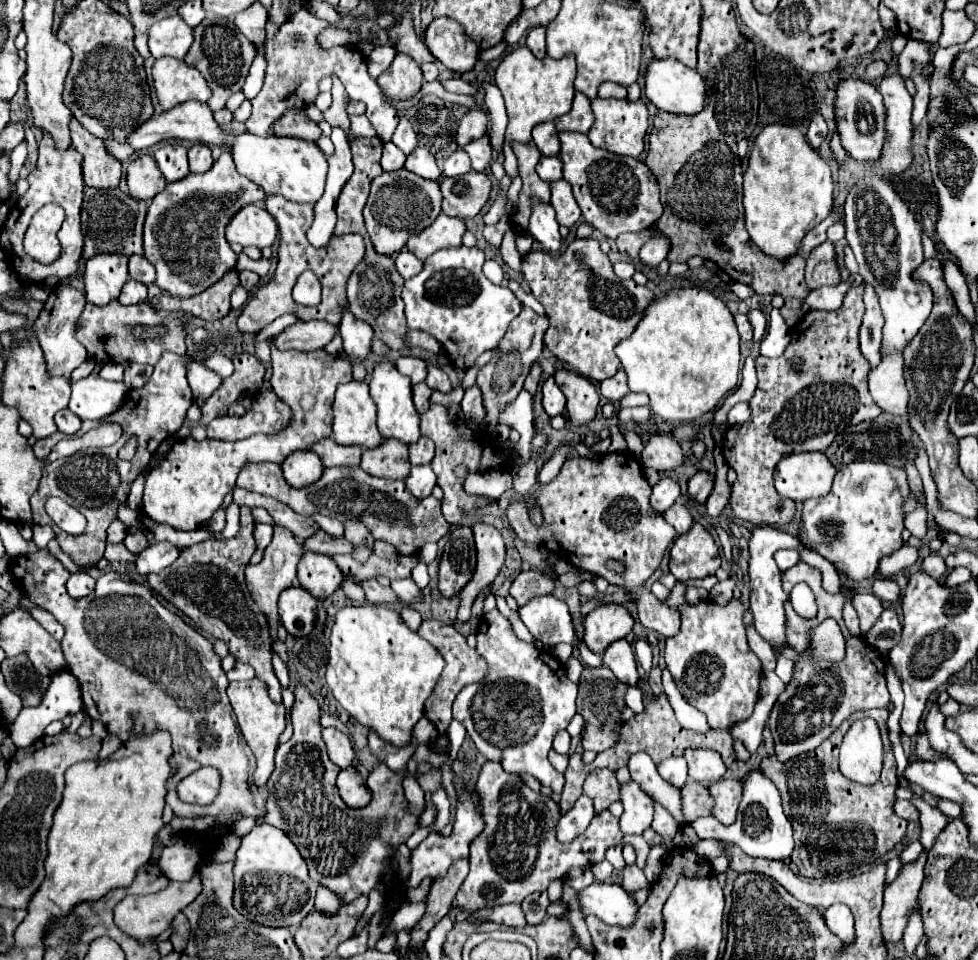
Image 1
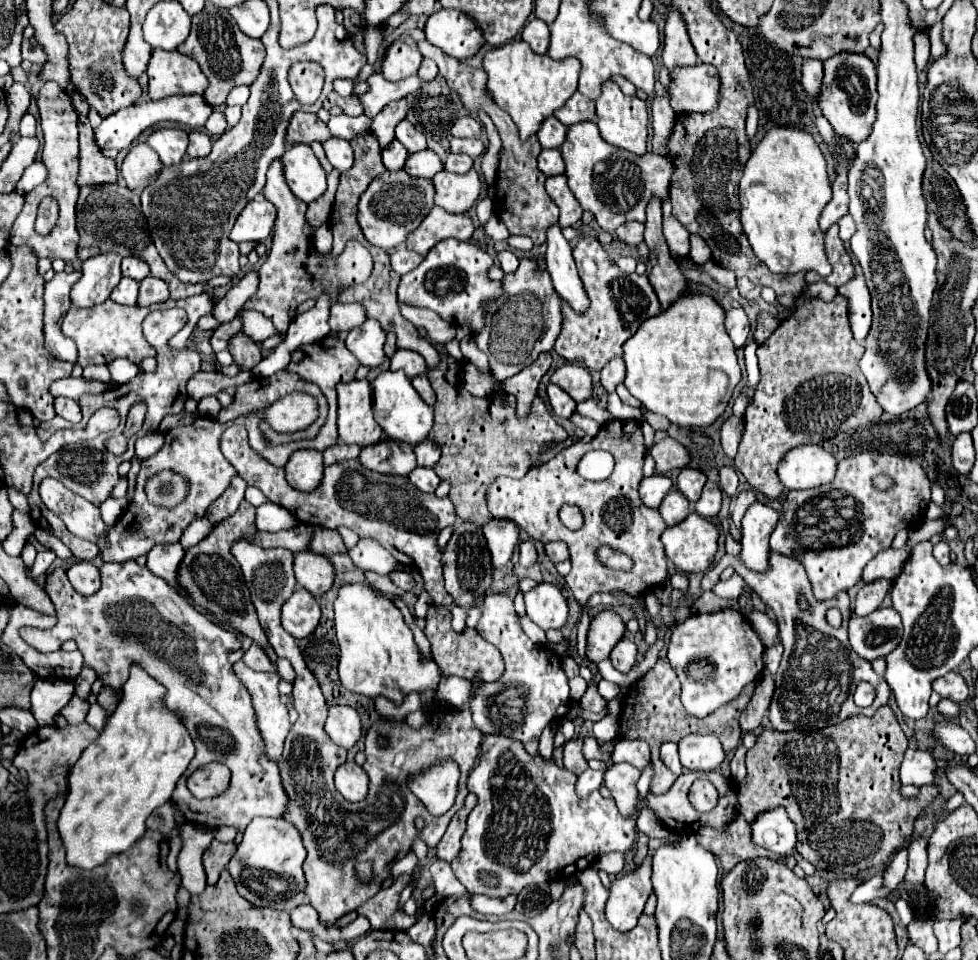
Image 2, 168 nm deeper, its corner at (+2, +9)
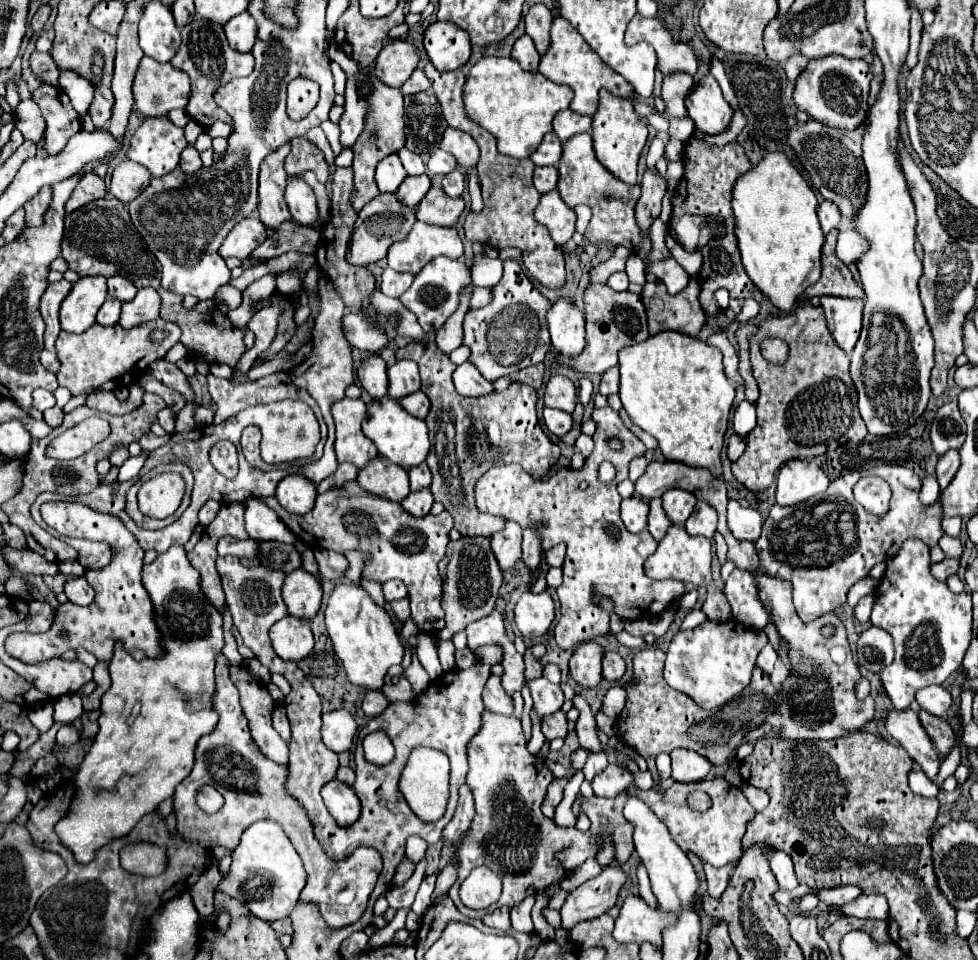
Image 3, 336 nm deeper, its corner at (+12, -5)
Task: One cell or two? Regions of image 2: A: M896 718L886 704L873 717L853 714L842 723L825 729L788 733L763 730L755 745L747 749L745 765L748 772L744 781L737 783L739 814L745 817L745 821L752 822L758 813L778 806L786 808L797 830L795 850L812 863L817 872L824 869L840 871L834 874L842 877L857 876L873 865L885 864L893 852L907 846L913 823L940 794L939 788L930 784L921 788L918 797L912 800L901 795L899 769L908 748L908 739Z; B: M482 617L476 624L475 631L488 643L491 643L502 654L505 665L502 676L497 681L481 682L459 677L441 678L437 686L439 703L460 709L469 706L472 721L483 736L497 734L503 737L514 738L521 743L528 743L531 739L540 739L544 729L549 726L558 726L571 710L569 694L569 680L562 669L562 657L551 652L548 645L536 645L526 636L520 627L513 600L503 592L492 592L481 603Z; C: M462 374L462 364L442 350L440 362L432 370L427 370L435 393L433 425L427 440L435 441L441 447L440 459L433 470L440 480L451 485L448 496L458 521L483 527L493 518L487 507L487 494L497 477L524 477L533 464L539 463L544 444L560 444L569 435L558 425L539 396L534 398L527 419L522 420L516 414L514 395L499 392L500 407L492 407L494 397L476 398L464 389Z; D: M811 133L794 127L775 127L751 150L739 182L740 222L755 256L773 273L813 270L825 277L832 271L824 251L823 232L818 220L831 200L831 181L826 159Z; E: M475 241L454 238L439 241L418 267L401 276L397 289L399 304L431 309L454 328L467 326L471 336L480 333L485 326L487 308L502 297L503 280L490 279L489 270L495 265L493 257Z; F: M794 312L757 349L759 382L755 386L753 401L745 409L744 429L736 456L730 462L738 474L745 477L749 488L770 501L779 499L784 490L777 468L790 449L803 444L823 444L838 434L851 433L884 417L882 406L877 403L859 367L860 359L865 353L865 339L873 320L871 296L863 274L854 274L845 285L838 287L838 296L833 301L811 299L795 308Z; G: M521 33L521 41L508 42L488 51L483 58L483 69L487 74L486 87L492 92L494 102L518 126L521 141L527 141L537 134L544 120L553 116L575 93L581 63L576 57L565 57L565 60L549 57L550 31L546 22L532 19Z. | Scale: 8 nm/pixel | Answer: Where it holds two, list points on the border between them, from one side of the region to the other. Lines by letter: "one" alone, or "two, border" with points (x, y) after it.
A: one
B: one
C: one
D: one
E: one
F: two, border (838, 294), (846, 298), (849, 327), (853, 338), (864, 346)
G: two, border (522, 40), (535, 52), (546, 54)

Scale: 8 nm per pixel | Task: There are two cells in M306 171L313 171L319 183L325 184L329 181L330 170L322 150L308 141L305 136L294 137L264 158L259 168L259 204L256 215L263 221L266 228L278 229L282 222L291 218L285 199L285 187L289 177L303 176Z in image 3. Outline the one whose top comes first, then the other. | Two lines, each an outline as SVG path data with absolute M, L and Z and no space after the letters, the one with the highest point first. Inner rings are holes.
M305 136L291 139L291 151L285 159L285 170L289 177L303 176L306 171L313 171L319 183L329 181L330 170L322 150L318 149Z
M291 140L269 153L259 168L259 204L256 215L266 228L278 229L282 222L291 218L285 199L288 174L285 159L291 151Z

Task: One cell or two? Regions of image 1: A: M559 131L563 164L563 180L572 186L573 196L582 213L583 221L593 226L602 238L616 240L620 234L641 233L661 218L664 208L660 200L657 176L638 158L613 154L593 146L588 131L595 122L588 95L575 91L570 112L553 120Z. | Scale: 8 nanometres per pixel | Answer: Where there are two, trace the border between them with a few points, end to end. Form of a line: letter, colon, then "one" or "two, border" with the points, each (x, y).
A: two, border (559, 132), (573, 130), (586, 133)

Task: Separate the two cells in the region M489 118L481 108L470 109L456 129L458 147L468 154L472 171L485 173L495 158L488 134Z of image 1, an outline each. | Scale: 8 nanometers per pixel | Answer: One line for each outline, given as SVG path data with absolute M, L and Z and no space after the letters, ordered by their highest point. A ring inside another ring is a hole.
M481 108L470 109L456 129L455 139L458 147L461 148L469 142L487 136L489 118Z
M487 135L460 148L464 153L468 154L472 171L485 173L488 170L490 163L495 158L490 141L491 139Z

